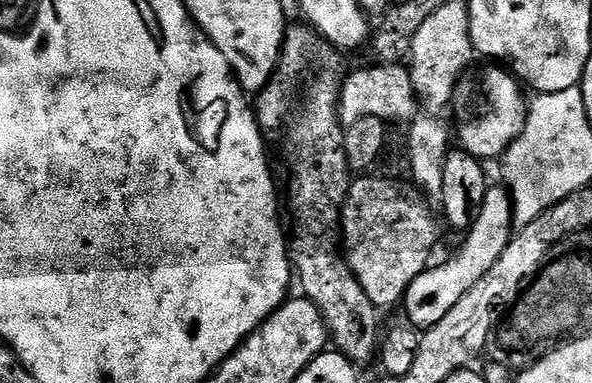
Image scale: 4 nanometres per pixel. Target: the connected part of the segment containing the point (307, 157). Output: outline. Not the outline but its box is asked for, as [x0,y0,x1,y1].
[254,25,382,365]

